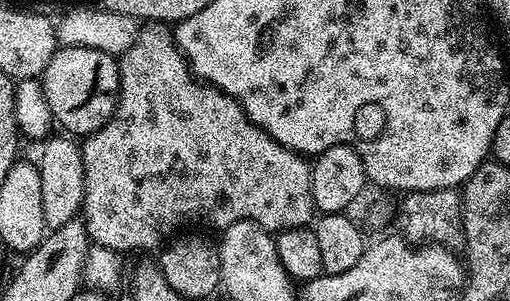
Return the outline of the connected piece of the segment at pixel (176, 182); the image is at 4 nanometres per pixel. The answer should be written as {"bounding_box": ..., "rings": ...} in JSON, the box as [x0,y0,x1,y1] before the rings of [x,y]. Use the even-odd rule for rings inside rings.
{"bounding_box":[80,27,315,254],"rings":[[[142,27],[135,43],[127,51],[121,53],[119,57],[121,89],[117,95],[117,108],[104,126],[80,141],[81,157],[83,158],[83,200],[80,215],[84,219],[85,229],[90,241],[96,247],[109,248],[115,253],[126,254],[125,252],[145,252],[148,248],[160,249],[170,237],[182,230],[207,230],[203,228],[224,230],[240,220],[255,222],[260,228],[268,230],[270,234],[291,230],[292,228],[306,227],[315,216],[313,195],[311,194],[313,169],[310,161],[301,153],[293,152],[287,146],[275,142],[275,138],[271,138],[263,129],[255,126],[255,122],[251,122],[245,111],[241,109],[240,102],[233,99],[232,96],[220,92],[211,84],[198,80],[193,75],[189,63],[185,61],[185,55],[177,47],[174,33],[170,29],[168,32],[165,28],[168,27]]]}

